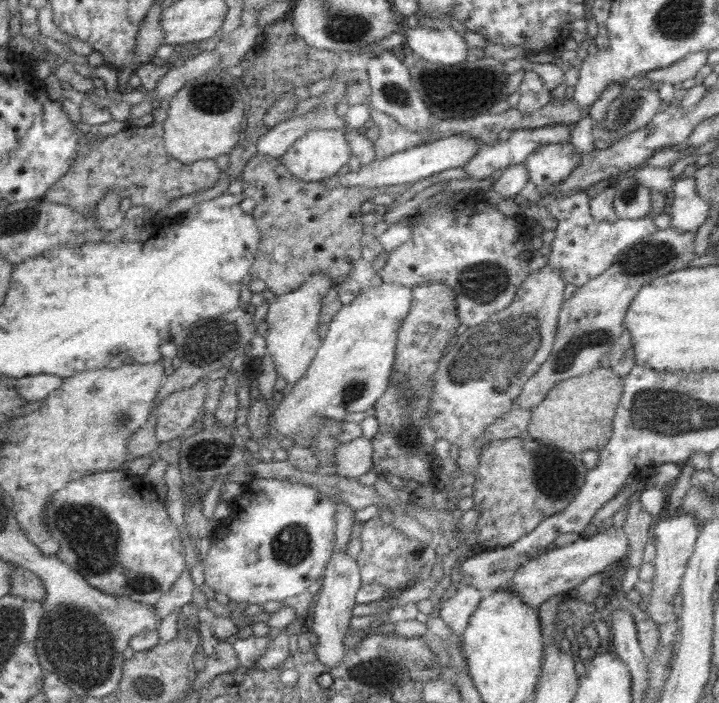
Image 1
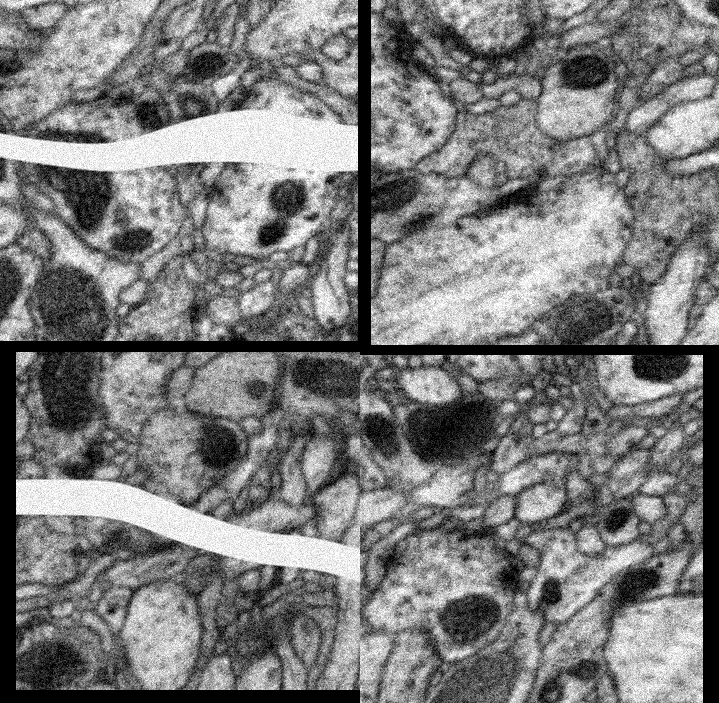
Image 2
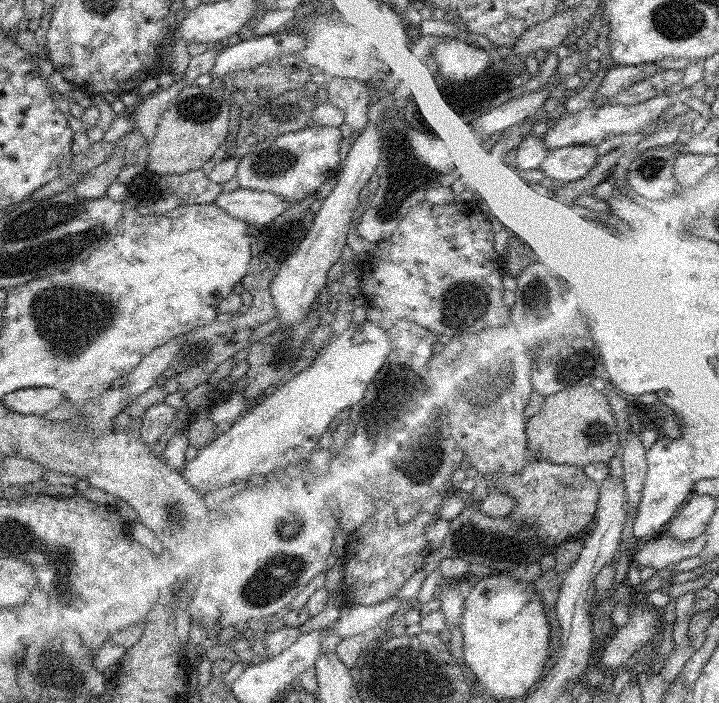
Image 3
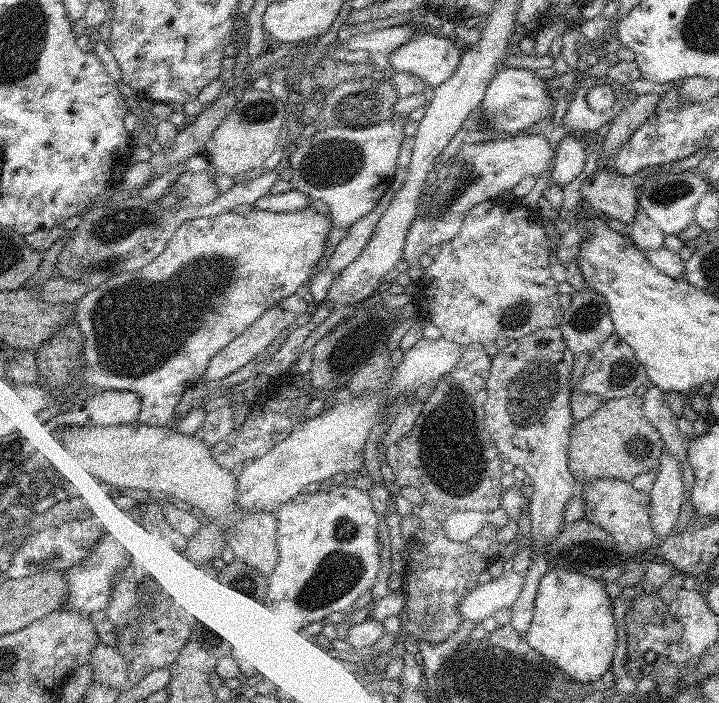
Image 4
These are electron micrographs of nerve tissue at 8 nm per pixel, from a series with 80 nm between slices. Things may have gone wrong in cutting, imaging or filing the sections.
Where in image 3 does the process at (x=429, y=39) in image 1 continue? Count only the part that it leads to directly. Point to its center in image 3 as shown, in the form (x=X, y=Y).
(x=460, y=62)

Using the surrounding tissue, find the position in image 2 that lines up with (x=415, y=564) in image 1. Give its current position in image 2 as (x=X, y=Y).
(x=69, y=563)

